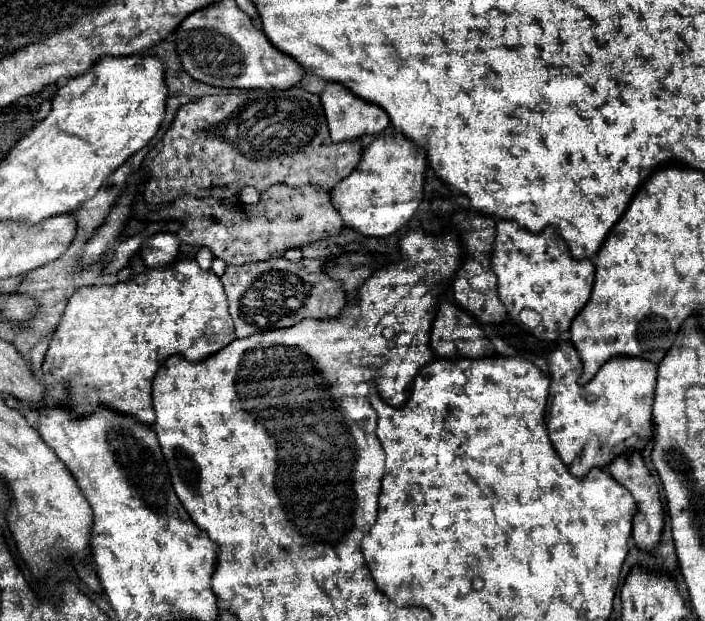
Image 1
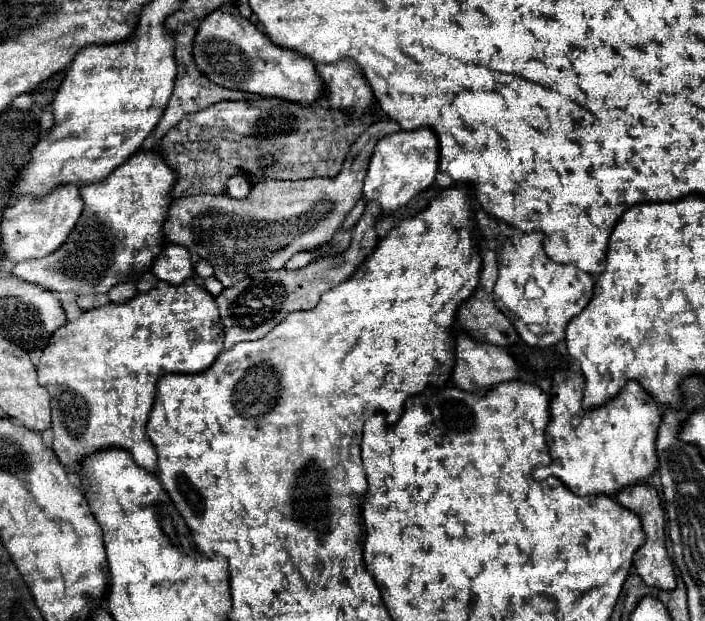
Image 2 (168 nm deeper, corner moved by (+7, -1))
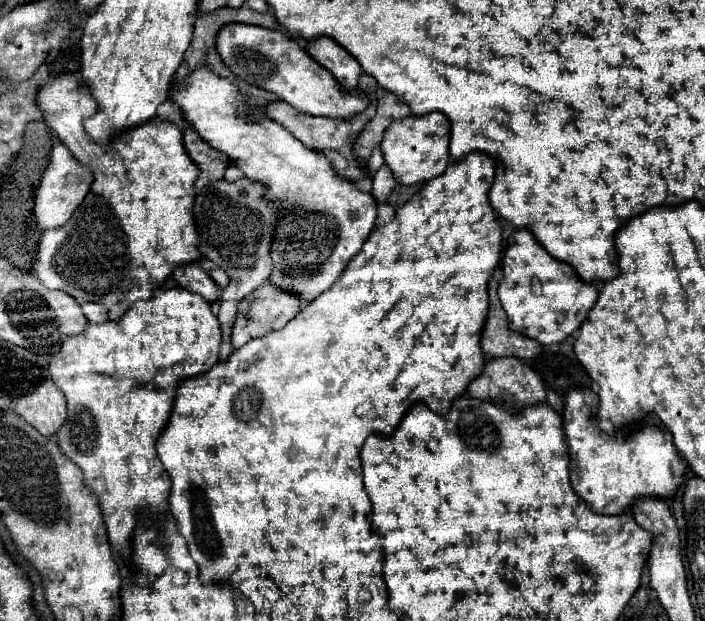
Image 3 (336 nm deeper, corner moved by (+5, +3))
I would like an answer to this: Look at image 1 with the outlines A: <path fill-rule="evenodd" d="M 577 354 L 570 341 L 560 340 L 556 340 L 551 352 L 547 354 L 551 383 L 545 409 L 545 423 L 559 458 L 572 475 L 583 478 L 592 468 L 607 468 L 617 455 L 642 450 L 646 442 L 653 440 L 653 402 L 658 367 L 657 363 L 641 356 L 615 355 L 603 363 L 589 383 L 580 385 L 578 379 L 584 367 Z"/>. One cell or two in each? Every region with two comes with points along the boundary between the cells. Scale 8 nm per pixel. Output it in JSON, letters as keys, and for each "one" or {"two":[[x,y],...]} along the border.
{"A":"one"}

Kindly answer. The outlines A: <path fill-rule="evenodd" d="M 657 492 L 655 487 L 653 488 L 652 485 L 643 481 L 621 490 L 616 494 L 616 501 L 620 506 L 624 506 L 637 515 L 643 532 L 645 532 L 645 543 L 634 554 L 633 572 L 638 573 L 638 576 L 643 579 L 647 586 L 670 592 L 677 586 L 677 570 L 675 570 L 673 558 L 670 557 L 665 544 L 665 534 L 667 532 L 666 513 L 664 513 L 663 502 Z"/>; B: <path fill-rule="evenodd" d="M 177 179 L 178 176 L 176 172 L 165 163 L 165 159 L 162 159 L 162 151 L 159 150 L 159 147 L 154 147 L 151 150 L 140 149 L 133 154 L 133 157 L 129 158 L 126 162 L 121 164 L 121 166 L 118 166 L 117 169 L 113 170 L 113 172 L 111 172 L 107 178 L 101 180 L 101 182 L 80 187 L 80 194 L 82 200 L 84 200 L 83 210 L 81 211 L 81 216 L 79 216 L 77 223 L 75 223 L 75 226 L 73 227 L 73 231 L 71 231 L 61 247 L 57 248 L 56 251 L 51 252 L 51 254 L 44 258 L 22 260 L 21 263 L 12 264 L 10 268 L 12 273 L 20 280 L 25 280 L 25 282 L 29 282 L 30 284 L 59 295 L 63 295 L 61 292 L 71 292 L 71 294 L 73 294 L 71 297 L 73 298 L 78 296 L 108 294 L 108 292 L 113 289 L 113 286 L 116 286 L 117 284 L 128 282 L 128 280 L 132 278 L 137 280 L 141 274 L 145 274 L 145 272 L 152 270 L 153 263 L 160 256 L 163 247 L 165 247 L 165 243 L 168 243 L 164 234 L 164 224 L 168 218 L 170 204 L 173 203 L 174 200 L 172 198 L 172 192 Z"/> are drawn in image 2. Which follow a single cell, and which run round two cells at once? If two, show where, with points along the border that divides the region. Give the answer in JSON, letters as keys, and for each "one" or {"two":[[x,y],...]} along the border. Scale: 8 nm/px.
{"A":"one","B":"one"}

